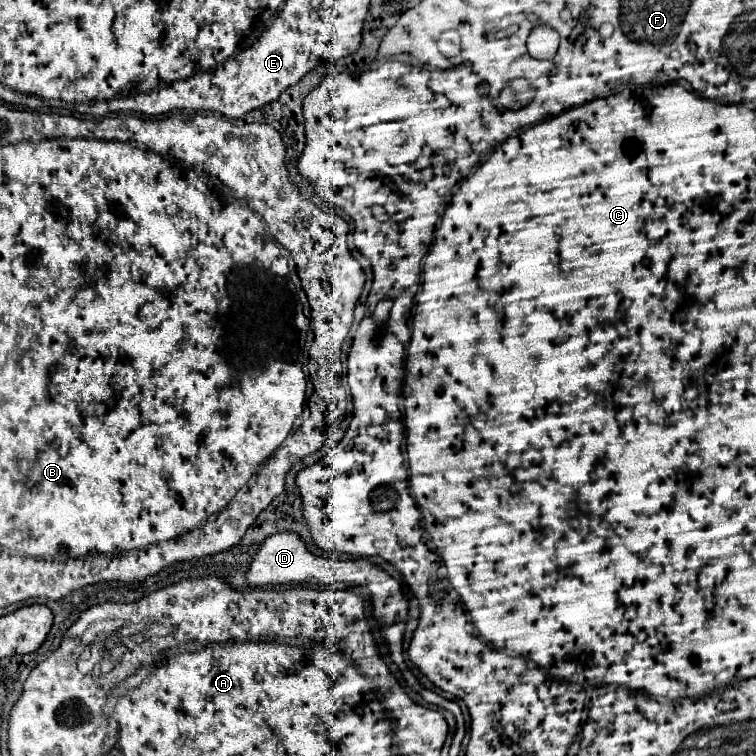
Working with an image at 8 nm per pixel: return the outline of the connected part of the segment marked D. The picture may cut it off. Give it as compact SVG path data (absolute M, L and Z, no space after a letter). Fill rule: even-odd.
M280 532L270 536L256 556L252 558L244 580L248 586L274 586L274 584L326 584L326 558L314 556L312 552L306 550L304 542L300 540L298 534L292 532Z

